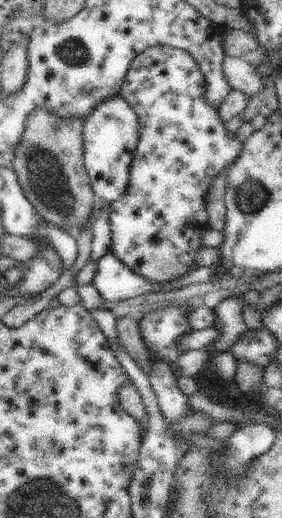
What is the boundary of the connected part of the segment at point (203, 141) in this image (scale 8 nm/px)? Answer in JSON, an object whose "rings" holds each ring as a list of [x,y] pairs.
{"rings":[[[152,46],[145,52],[138,54],[138,57],[132,60],[132,63],[127,69],[123,84],[119,89],[119,94],[136,110],[139,117],[141,134],[135,149],[135,155],[132,158],[126,191],[116,201],[109,204],[108,215],[111,229],[110,251],[129,270],[141,275],[145,280],[148,280],[152,284],[166,284],[180,279],[180,277],[184,277],[184,273],[190,273],[190,271],[197,269],[194,257],[200,251],[200,247],[203,247],[201,237],[208,229],[208,213],[205,205],[208,189],[210,189],[212,181],[220,175],[220,171],[224,171],[226,165],[231,165],[237,160],[243,139],[238,134],[234,134],[233,137],[229,134],[223,119],[220,117],[219,110],[207,102],[204,74],[201,72],[197,61],[185,50],[170,46]]]}

